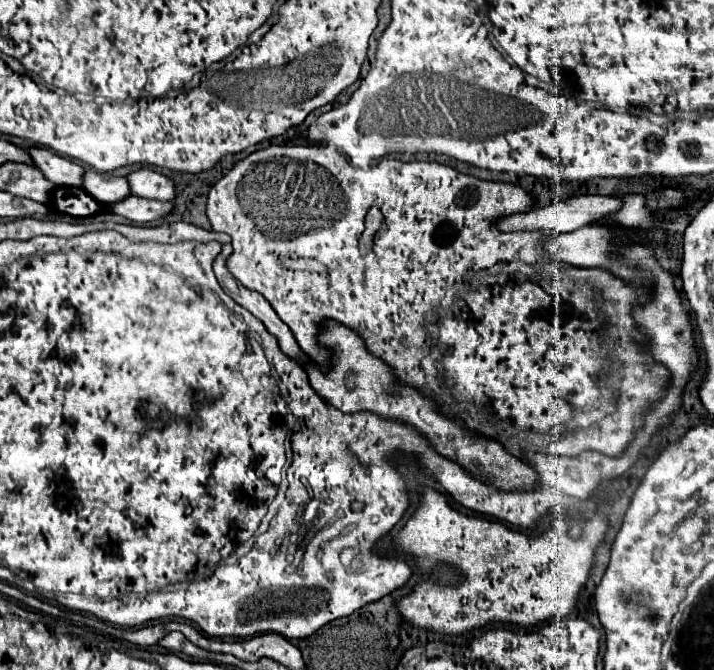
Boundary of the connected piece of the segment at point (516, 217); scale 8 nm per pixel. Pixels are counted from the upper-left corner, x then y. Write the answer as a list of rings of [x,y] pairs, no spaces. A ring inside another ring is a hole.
[[[577,195],[571,197],[567,201],[557,201],[539,209],[531,209],[531,211],[523,211],[523,213],[513,213],[513,215],[505,215],[499,217],[499,221],[493,223],[493,229],[497,231],[539,231],[539,229],[551,229],[557,233],[569,233],[575,231],[583,225],[589,225],[597,219],[603,219],[605,215],[615,213],[615,209],[619,209],[619,199],[617,197],[603,197],[603,195]]]

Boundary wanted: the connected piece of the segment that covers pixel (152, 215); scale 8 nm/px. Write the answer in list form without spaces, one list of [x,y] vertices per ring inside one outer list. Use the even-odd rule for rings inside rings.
[[[137,195],[125,197],[125,199],[115,201],[115,203],[105,203],[105,209],[109,213],[121,215],[121,217],[135,221],[135,223],[149,223],[149,221],[161,219],[163,215],[167,215],[171,211],[171,207],[173,207],[173,203],[151,201],[151,199],[143,199]]]

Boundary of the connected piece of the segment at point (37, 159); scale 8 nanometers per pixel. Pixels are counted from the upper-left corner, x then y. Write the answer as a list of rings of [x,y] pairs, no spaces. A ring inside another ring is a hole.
[[[29,147],[29,157],[33,159],[33,165],[55,185],[67,185],[67,187],[81,187],[81,175],[83,167],[69,161],[67,157],[55,155],[49,149],[43,147]]]

